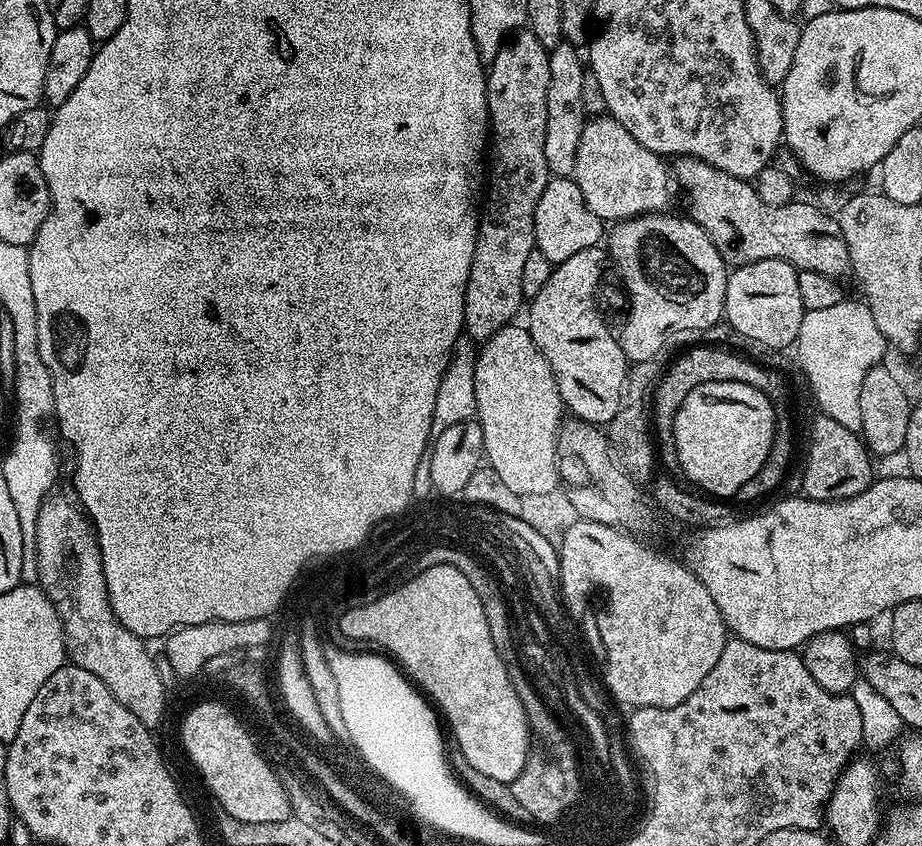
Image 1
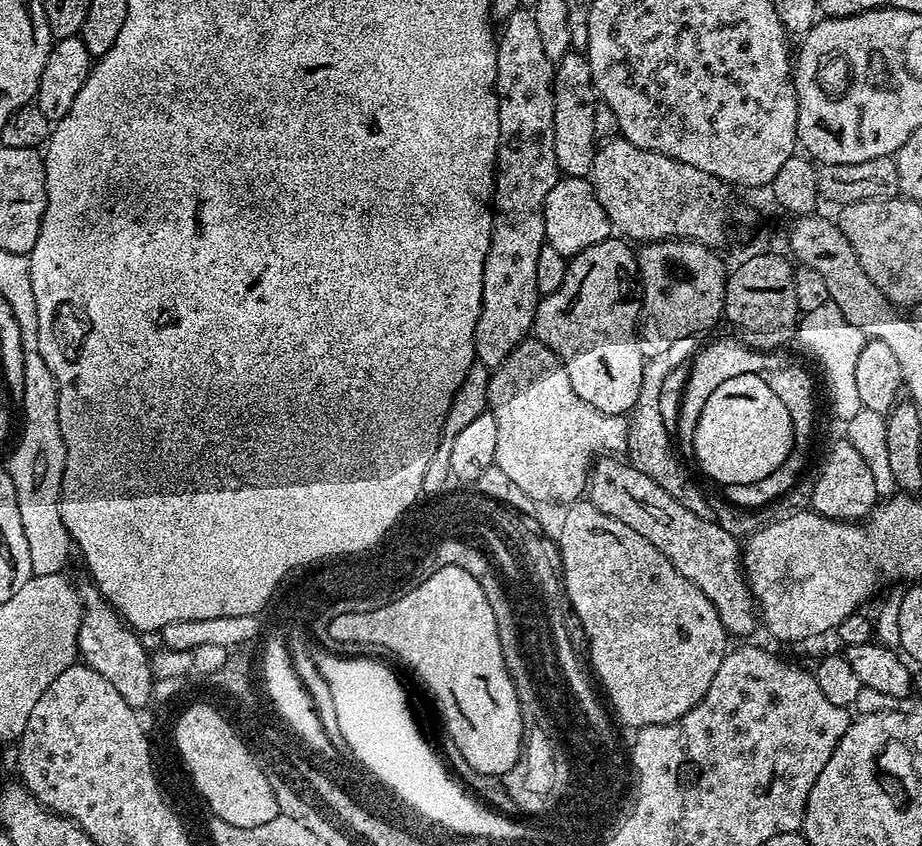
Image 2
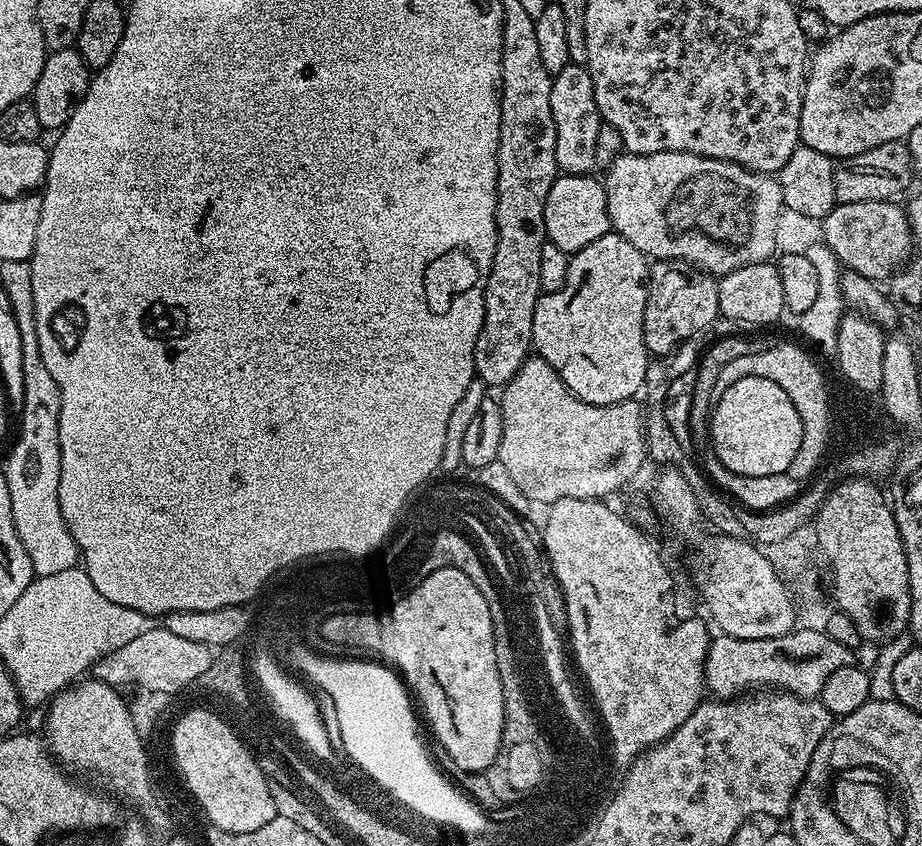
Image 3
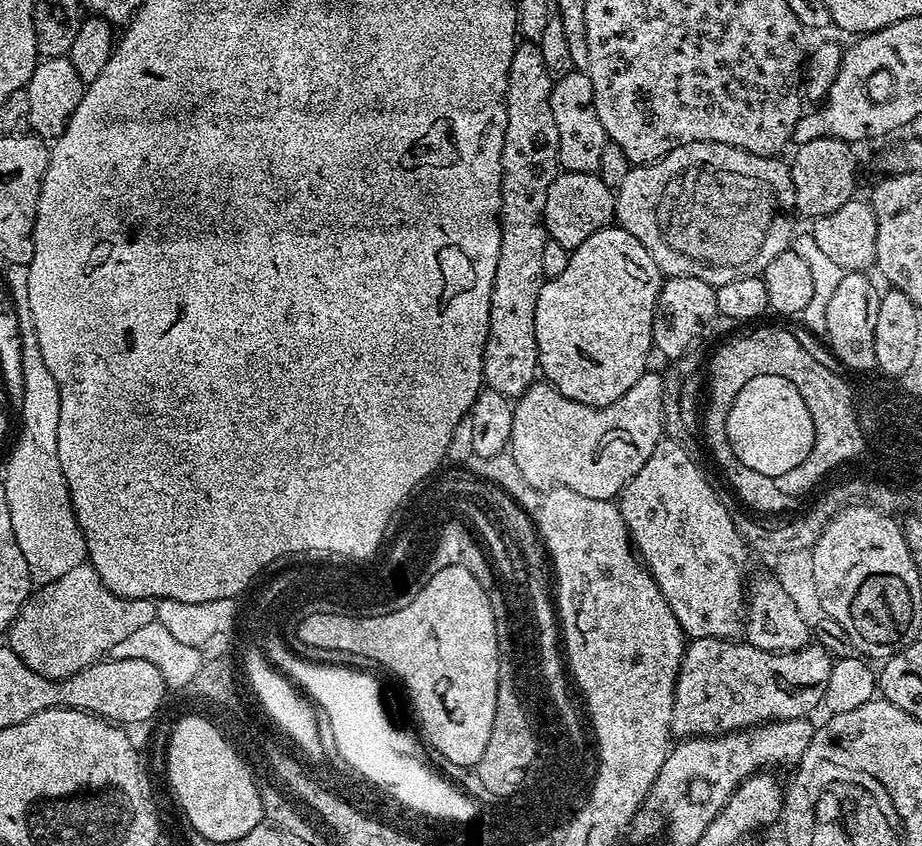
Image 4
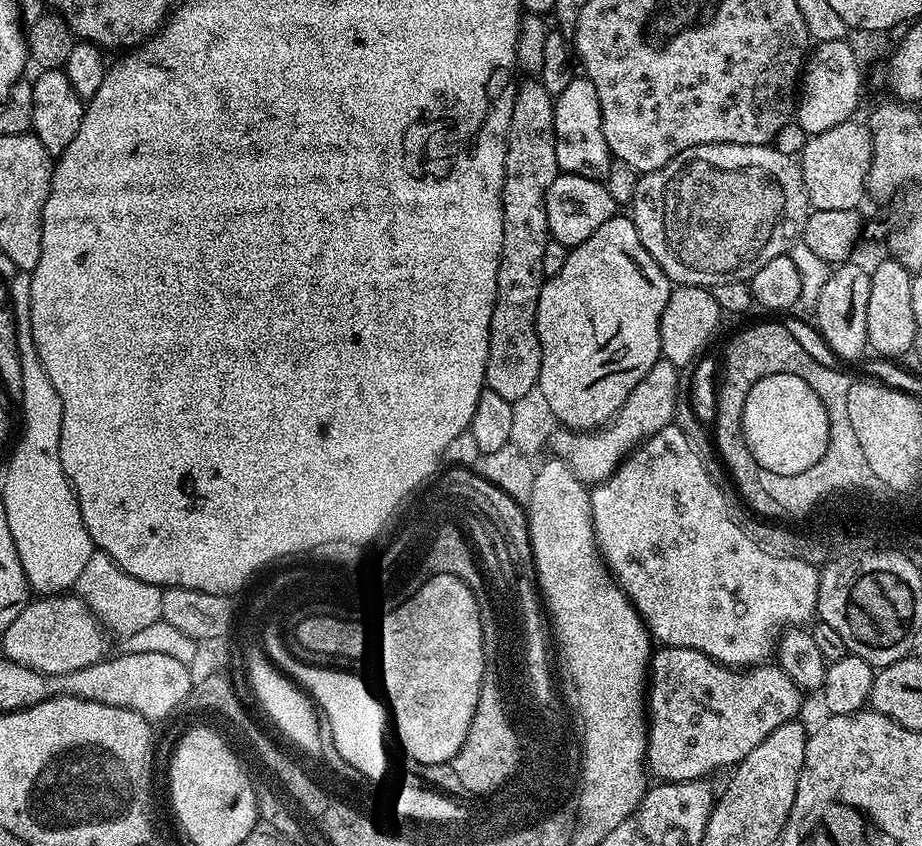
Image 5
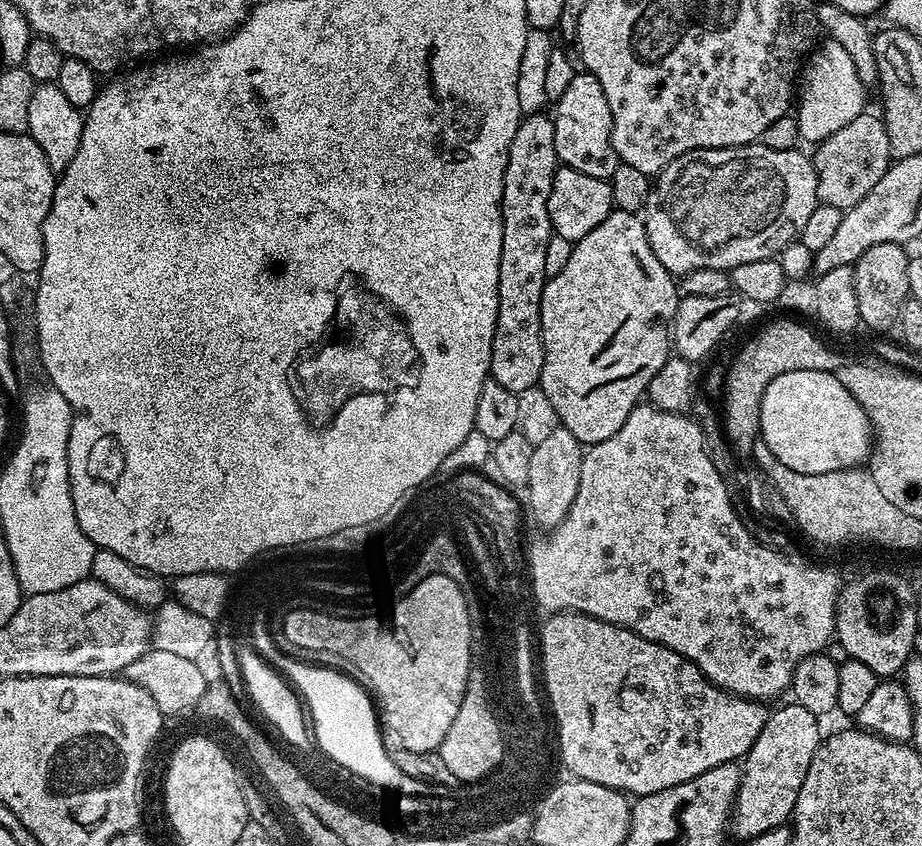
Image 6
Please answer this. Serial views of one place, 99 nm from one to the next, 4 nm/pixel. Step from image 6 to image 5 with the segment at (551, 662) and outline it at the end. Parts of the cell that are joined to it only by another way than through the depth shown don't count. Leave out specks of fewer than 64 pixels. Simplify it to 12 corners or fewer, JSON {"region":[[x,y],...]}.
{"region":[[653,651],[646,768],[703,780],[797,719],[772,662]]}

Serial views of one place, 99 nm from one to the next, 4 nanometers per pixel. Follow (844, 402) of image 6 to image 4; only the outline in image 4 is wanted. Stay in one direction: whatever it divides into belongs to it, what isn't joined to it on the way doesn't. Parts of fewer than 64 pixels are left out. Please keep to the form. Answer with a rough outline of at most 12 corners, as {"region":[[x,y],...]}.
{"region":[[756,377],[730,406],[736,460],[787,476],[814,421],[782,377]]}

